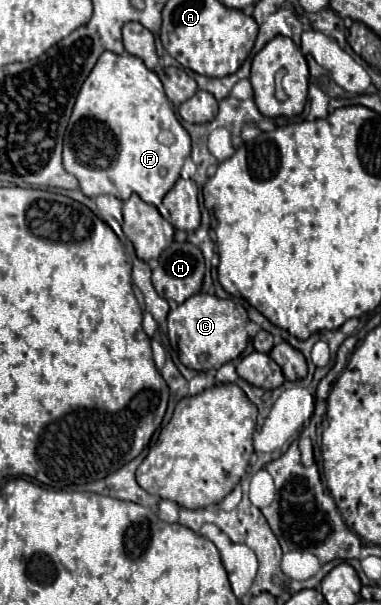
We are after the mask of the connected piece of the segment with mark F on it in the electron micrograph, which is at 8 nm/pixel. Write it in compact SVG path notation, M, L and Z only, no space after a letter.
M103 52L79 90L63 138L63 166L69 174L73 174L79 180L81 192L89 198L111 194L119 200L127 200L135 192L141 196L143 202L159 206L163 196L177 182L183 160L189 156L189 152L189 134L177 120L173 104L167 100L159 76L151 72L145 66L145 62L133 54Z

